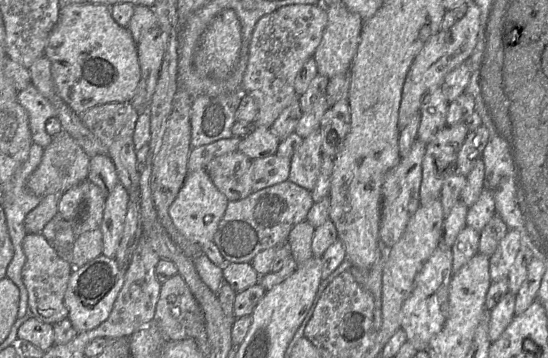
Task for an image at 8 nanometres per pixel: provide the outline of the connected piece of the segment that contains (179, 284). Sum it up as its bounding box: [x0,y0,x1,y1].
[152,274,206,340]

